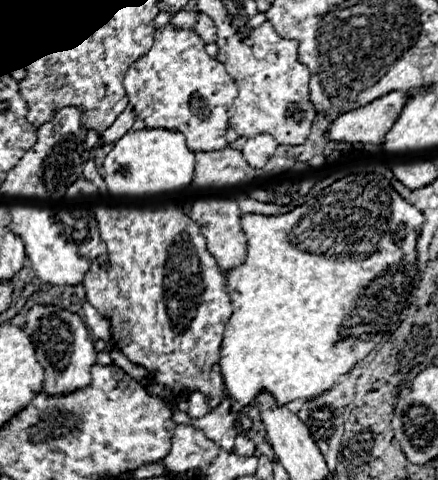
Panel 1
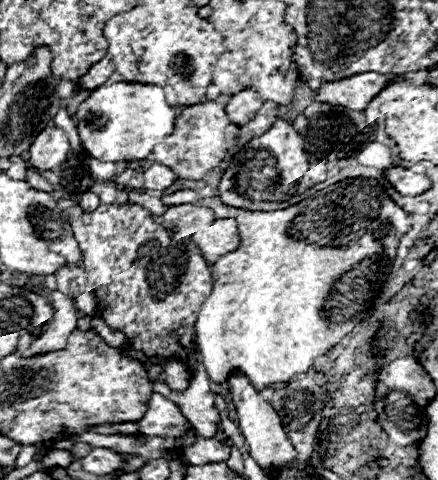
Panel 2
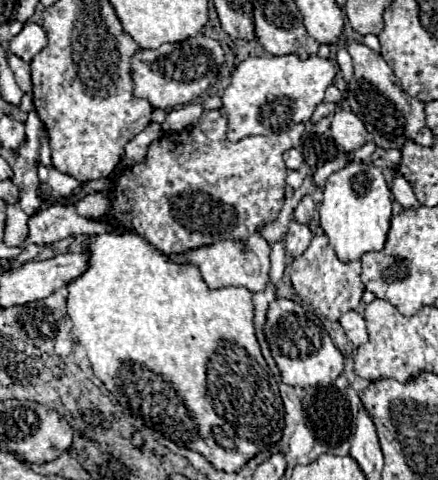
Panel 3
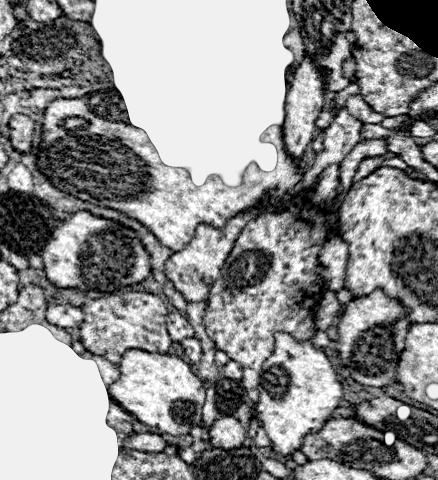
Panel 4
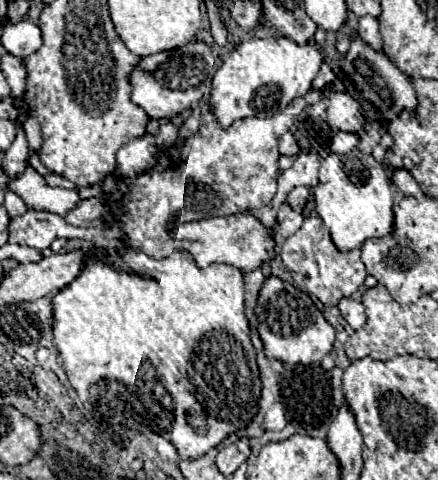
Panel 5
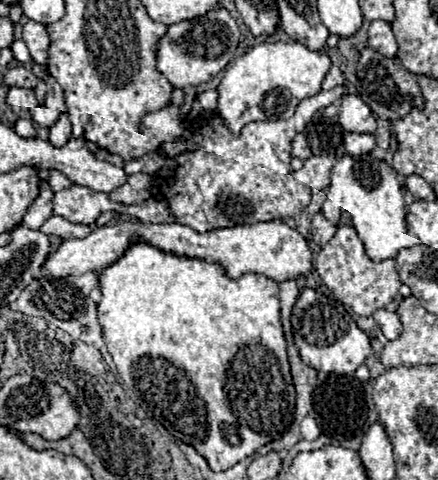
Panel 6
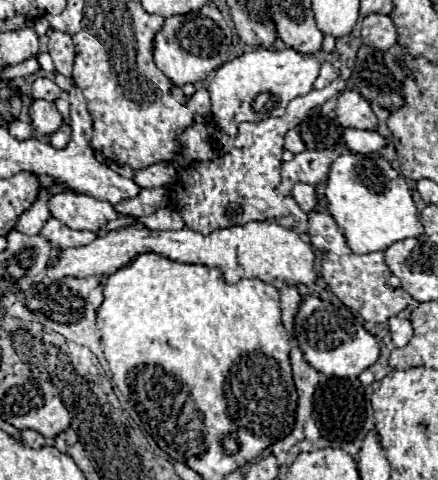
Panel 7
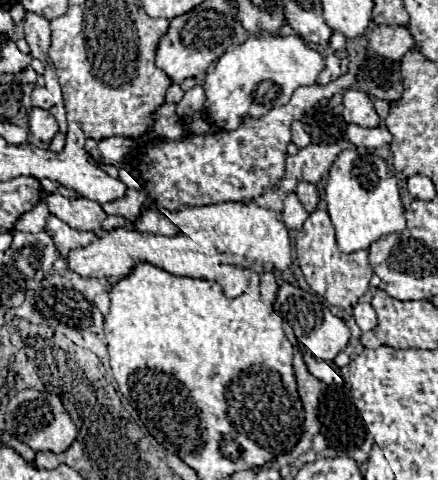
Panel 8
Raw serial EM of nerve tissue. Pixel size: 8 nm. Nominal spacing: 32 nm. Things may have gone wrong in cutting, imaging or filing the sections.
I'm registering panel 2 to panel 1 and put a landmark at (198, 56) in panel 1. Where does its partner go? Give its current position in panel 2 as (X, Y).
(185, 19)

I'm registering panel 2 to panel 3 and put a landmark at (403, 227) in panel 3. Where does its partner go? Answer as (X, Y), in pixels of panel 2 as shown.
(134, 66)

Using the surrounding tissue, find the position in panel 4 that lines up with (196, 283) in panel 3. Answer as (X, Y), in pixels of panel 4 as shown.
(211, 218)

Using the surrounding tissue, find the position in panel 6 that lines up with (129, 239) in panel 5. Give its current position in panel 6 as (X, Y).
(172, 214)

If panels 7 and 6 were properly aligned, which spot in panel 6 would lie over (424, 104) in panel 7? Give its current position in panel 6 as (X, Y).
(423, 111)

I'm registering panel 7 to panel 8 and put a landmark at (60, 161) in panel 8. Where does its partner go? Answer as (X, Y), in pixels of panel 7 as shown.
(64, 158)

